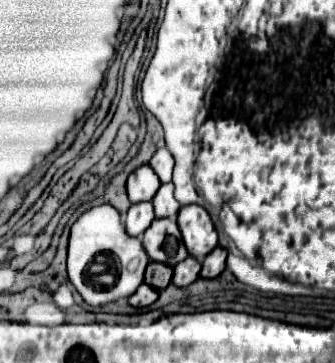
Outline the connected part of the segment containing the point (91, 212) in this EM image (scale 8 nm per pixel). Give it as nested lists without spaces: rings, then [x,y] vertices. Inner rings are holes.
[[[99,204],[85,210],[71,226],[67,244],[67,272],[71,284],[89,306],[105,306],[133,294],[143,284],[147,264],[149,256],[141,240],[127,234],[121,214],[111,204]]]

